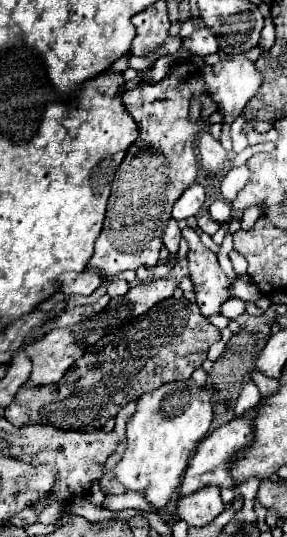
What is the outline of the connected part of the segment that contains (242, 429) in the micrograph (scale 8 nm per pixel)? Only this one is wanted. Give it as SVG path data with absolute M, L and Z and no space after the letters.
M255 410L245 412L241 418L231 420L229 424L217 428L213 434L209 434L197 448L195 448L195 456L189 460L189 466L185 470L181 488L179 488L179 496L197 492L199 488L205 486L217 486L217 488L233 488L233 478L229 474L229 460L237 450L243 450L251 444L253 438L253 418L255 418Z

